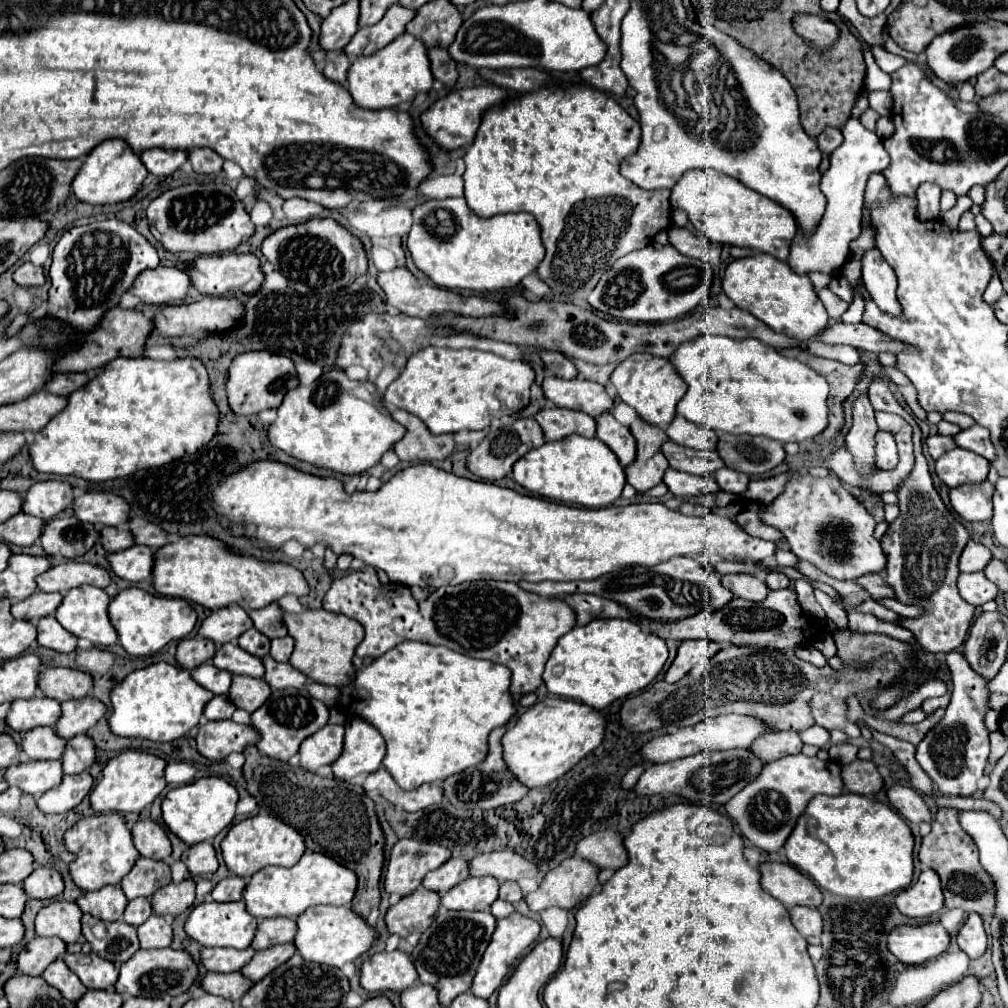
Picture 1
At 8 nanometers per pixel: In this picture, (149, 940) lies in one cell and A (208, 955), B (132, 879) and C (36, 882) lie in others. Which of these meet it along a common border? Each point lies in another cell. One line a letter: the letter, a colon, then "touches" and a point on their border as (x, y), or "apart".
A: apart
B: apart
C: apart

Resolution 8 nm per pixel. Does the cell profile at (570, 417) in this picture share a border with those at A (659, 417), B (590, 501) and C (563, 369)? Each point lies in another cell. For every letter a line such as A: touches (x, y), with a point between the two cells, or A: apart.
A: apart
B: touches (569, 435)
C: apart

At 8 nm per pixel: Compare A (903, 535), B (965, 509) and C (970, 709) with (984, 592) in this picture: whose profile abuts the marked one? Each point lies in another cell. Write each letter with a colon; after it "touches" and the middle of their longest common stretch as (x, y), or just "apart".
A: touches (960, 594)
B: apart
C: apart

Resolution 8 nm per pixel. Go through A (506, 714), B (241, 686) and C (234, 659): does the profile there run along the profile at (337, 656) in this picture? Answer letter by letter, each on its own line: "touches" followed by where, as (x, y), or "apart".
A: touches (350, 682)
B: apart
C: apart

